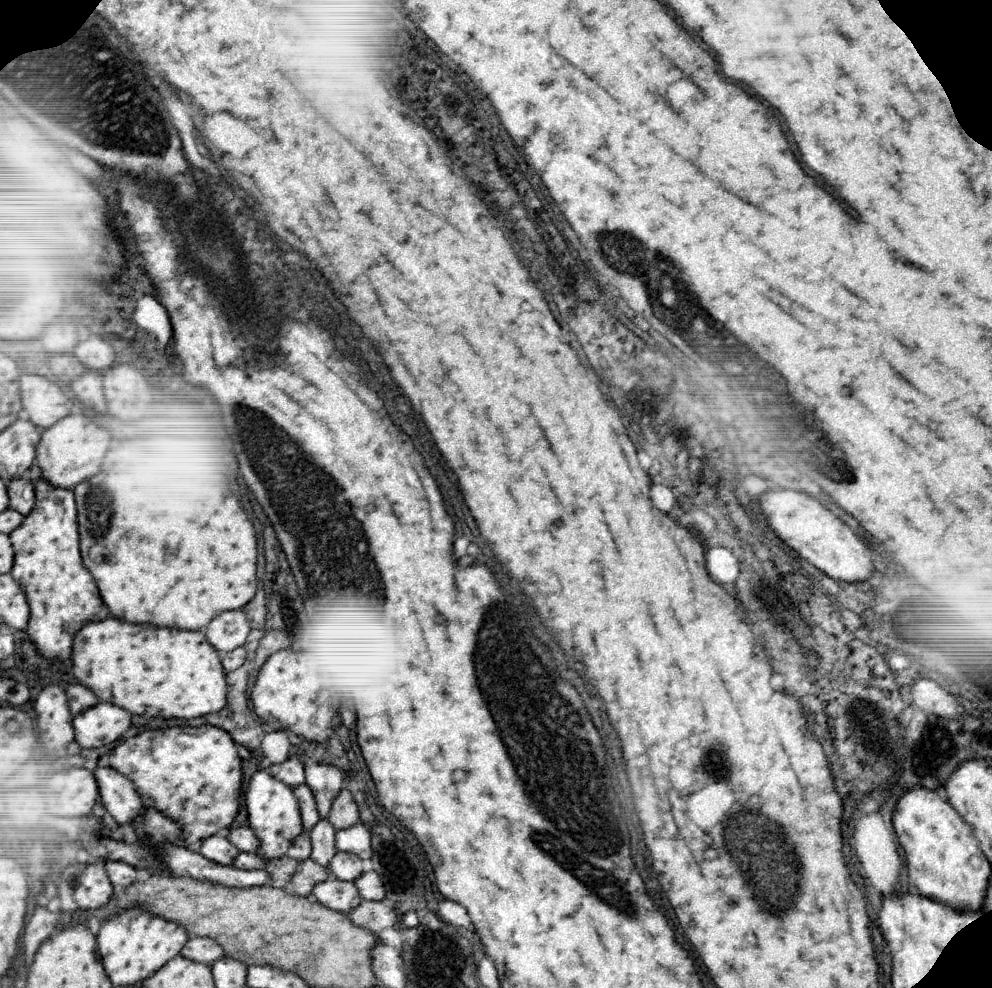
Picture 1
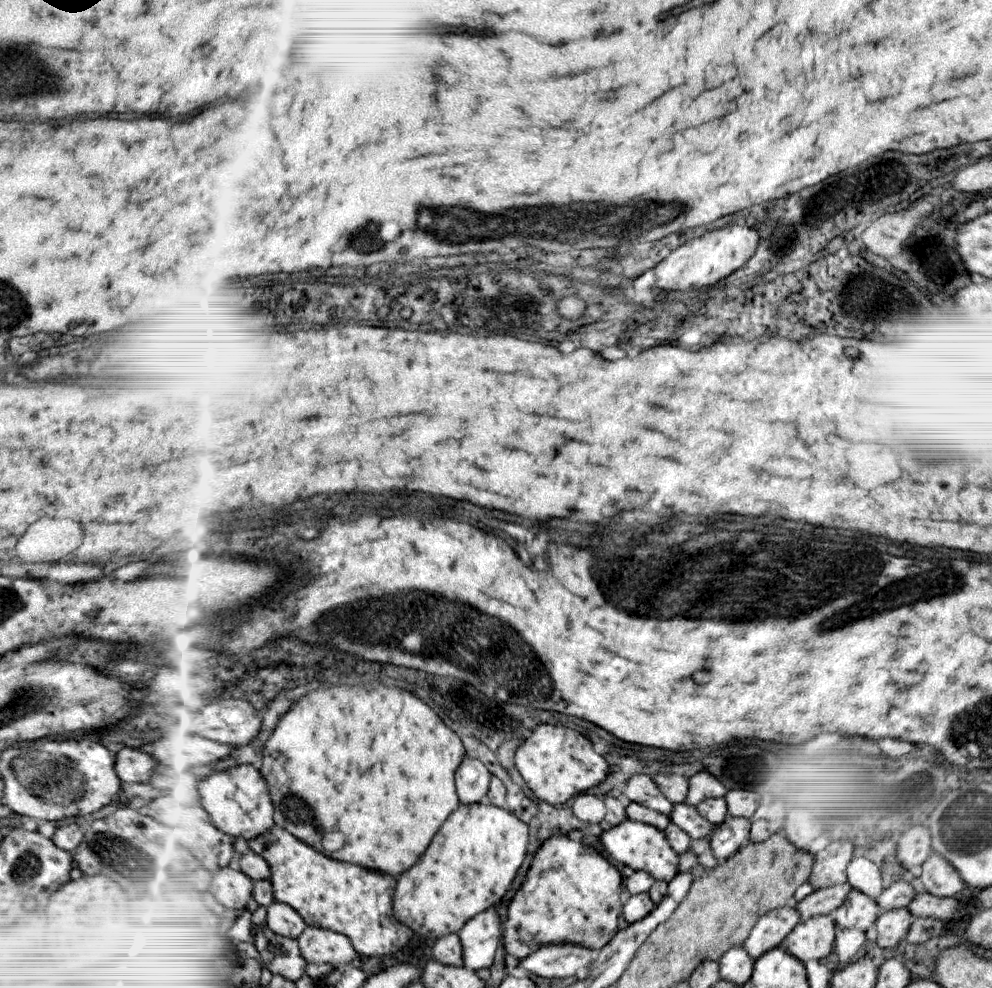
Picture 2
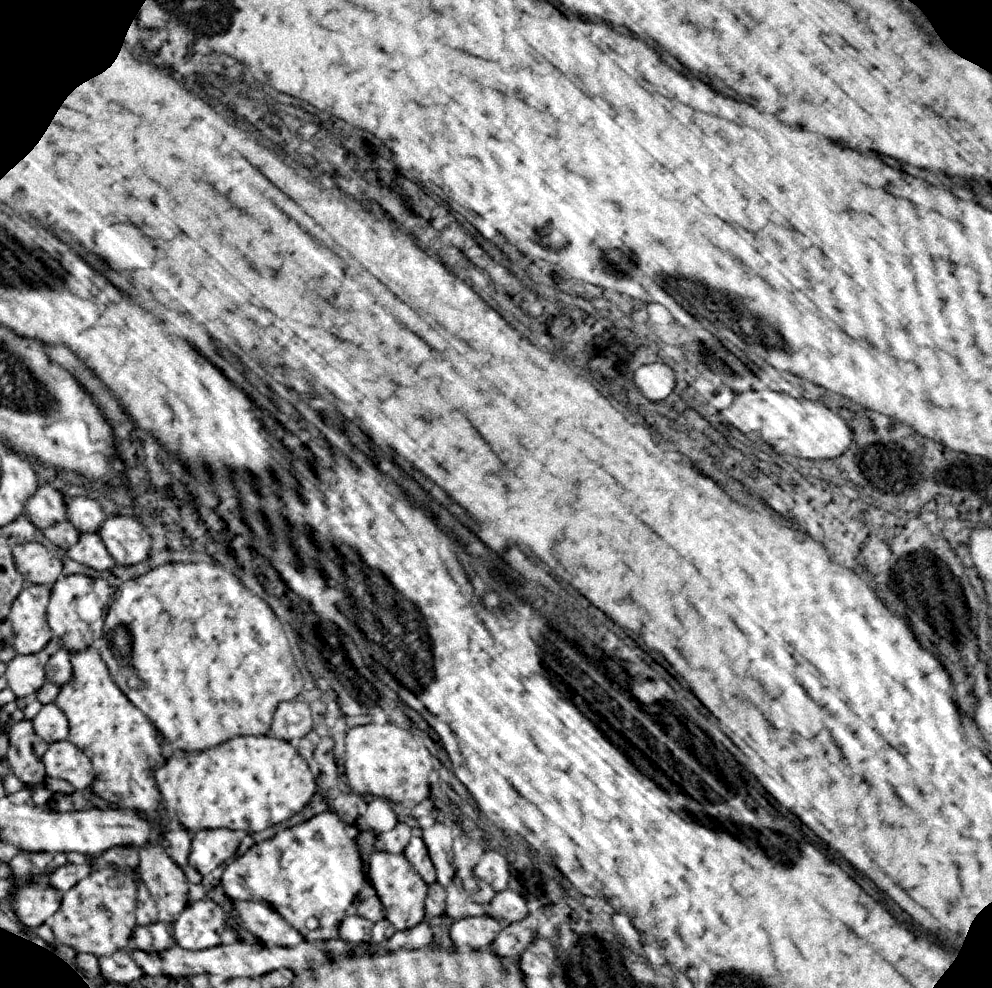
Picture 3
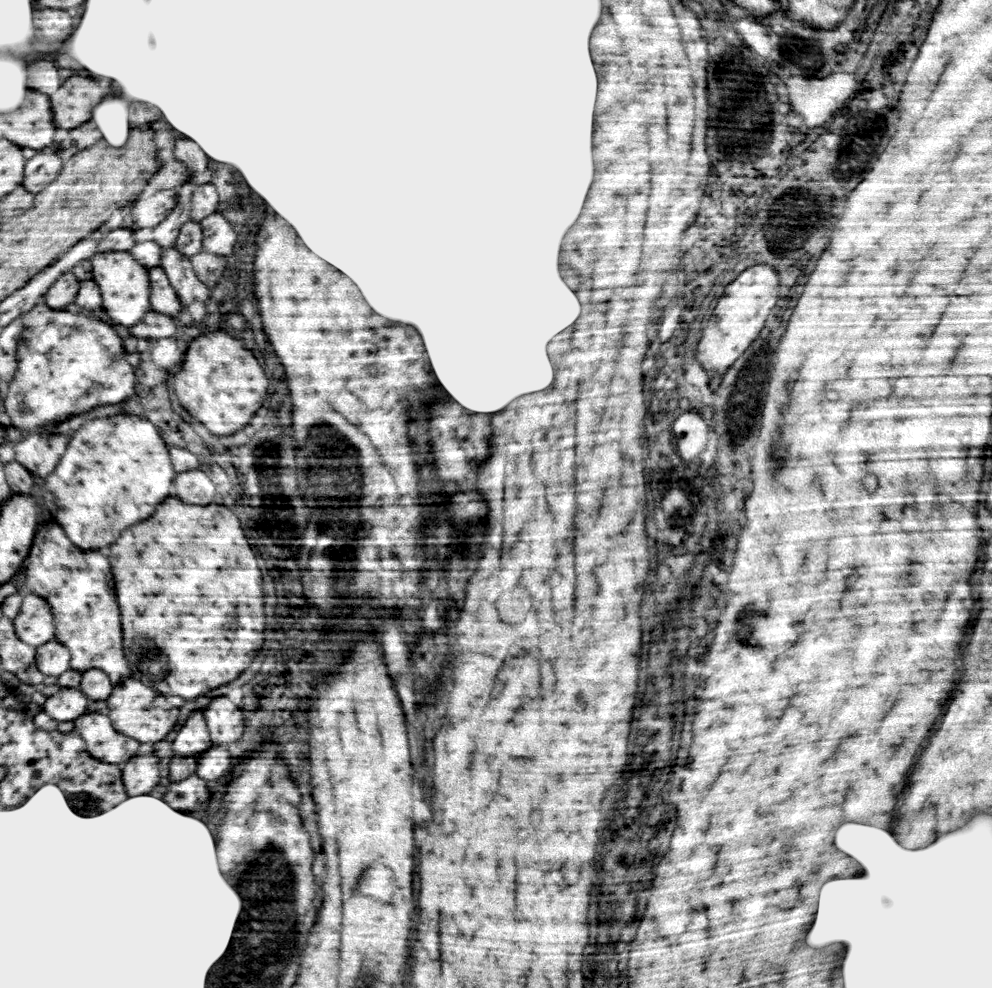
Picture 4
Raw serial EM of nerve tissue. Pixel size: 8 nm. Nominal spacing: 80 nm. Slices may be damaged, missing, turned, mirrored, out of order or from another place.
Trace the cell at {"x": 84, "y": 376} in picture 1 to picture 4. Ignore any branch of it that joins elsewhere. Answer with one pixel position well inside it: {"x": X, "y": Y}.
{"x": 191, "y": 739}

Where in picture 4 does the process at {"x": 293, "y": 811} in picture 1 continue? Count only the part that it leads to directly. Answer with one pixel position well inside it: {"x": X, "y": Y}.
{"x": 124, "y": 284}

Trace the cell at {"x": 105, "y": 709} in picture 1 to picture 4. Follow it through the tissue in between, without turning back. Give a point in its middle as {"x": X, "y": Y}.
{"x": 37, "y": 456}

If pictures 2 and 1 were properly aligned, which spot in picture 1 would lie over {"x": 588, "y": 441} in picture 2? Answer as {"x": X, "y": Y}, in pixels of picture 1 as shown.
{"x": 586, "y": 545}

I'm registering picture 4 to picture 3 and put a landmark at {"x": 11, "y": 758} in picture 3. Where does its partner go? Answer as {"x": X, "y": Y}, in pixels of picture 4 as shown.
{"x": 1, "y": 665}

